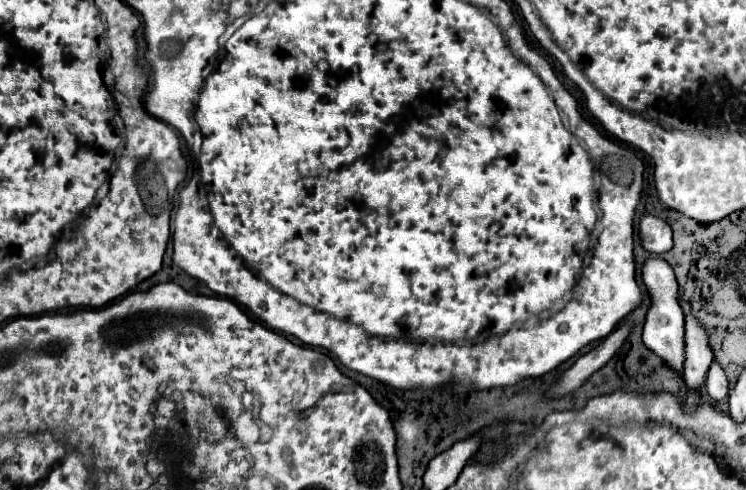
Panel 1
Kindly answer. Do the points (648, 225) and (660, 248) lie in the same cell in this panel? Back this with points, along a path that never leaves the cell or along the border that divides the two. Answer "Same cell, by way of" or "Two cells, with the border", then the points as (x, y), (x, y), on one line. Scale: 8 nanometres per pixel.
Same cell, by way of (660, 246)

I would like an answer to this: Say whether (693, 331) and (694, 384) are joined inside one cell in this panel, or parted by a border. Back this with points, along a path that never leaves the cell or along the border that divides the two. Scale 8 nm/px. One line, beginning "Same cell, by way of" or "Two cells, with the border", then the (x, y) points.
Same cell, by way of (699, 373)

